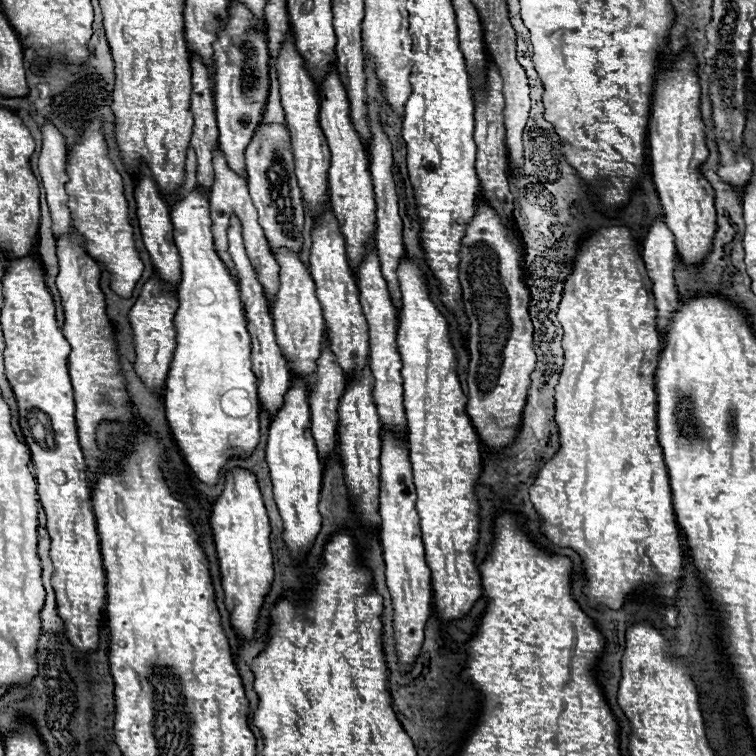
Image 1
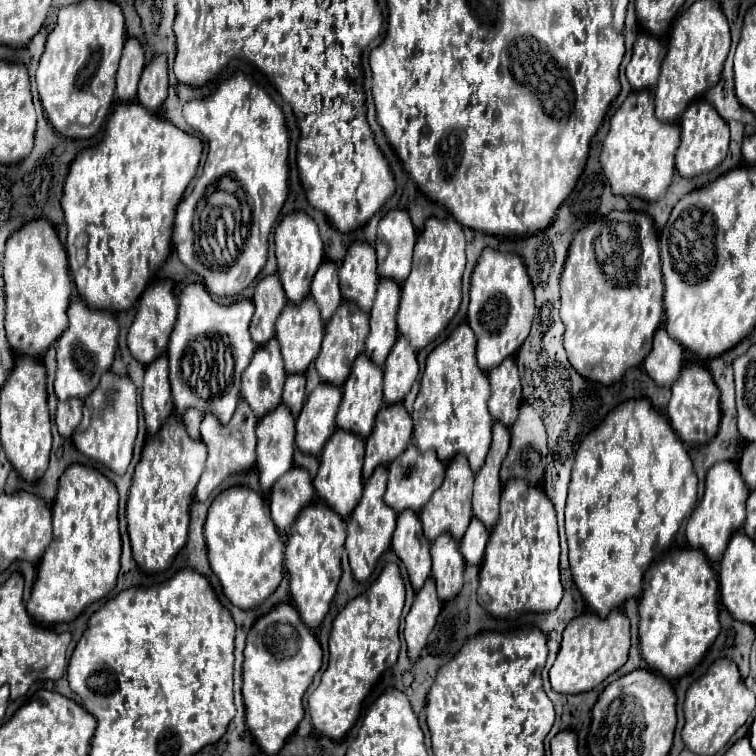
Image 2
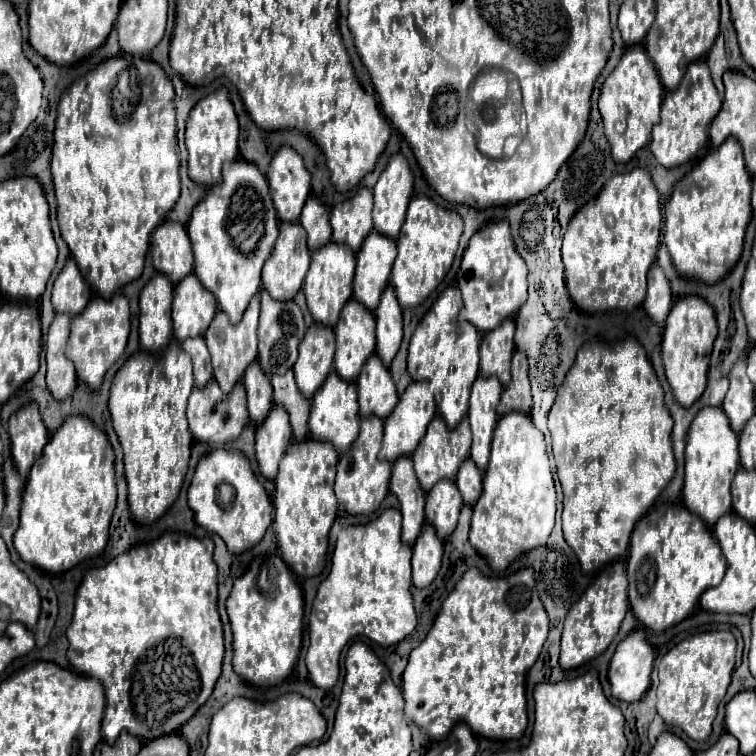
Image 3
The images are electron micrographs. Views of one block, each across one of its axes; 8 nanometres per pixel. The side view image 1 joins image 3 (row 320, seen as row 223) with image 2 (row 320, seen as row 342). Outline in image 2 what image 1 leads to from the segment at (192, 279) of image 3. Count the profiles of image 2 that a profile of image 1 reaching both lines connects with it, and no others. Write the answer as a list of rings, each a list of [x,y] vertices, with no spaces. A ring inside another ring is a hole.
[[[188,284],[178,296],[178,320],[168,342],[170,386],[176,412],[182,416],[188,408],[212,412],[222,424],[228,424],[240,400],[240,376],[252,360],[256,344],[250,338],[248,324],[254,314],[250,300],[222,306],[212,300],[202,284]]]

